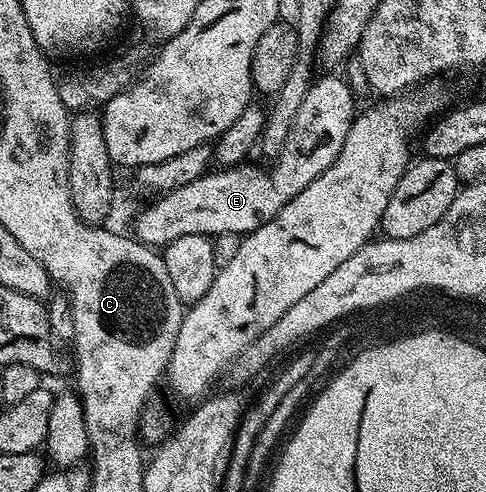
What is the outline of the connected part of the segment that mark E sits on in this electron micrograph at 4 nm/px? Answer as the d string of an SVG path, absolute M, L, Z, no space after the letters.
M326 73L323 77L315 78L314 83L308 89L308 97L304 97L304 105L300 105L300 113L296 113L296 121L292 121L292 133L288 133L288 141L284 141L284 149L279 153L274 167L270 172L261 171L258 167L246 167L247 165L227 166L225 169L214 169L205 175L201 175L196 181L192 181L188 185L180 185L180 189L175 191L167 191L165 195L161 196L151 207L146 208L138 215L138 220L134 223L134 231L132 231L133 238L138 242L146 244L148 247L155 249L161 249L166 244L172 242L176 237L184 237L185 235L208 235L211 237L217 237L220 235L241 235L243 237L250 234L260 225L264 225L268 221L272 221L272 217L276 217L276 213L280 209L284 209L284 205L288 205L288 201L292 201L292 197L296 197L296 193L300 193L300 189L308 189L308 185L312 185L312 181L316 181L316 177L320 177L320 173L324 173L324 169L328 169L328 165L332 165L332 161L336 161L336 157L340 153L340 149L344 145L344 137L348 137L348 129L352 125L356 114L356 98L353 92L350 91L350 87L345 78L339 77L337 79L334 73Z

